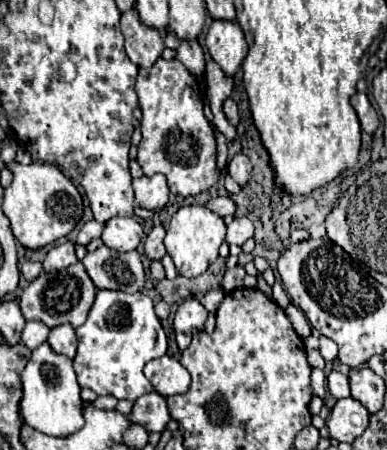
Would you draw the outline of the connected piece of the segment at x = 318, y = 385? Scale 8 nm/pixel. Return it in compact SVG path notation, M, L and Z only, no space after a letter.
M312 368L312 374L310 374L310 380L312 380L312 390L316 396L324 398L326 394L326 374L318 368Z

